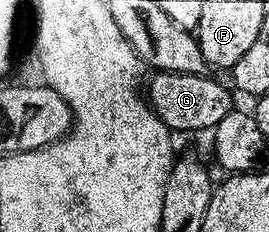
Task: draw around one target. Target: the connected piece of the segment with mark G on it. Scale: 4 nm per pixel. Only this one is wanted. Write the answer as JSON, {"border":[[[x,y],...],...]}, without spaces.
{"border":[[[160,70],[150,76],[151,83],[148,86],[146,83],[145,97],[151,111],[172,132],[178,132],[178,130],[214,131],[215,126],[221,124],[221,119],[229,116],[229,112],[236,109],[236,95],[230,89],[227,91],[217,79],[207,74],[178,74]]]}

